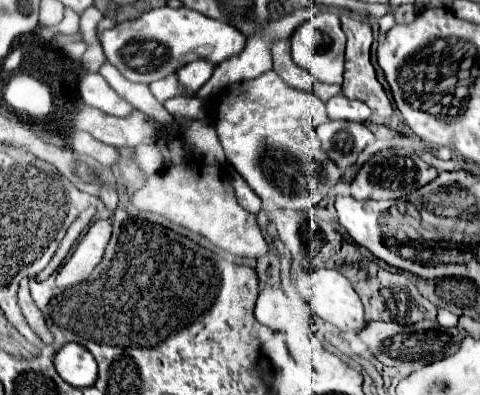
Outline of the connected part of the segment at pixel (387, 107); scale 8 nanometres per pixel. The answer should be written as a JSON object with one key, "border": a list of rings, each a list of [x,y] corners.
{"border":[[[347,14],[341,16],[341,22],[343,22],[343,30],[347,34],[347,52],[345,52],[345,82],[341,86],[343,94],[347,98],[355,98],[355,100],[361,100],[365,102],[371,110],[373,110],[373,116],[377,120],[387,120],[391,114],[393,114],[393,106],[391,106],[391,100],[387,98],[383,86],[379,84],[377,80],[377,74],[375,74],[375,68],[371,64],[371,42],[373,42],[373,34],[371,34],[371,28],[365,20],[359,20],[359,18],[351,18]]]}

